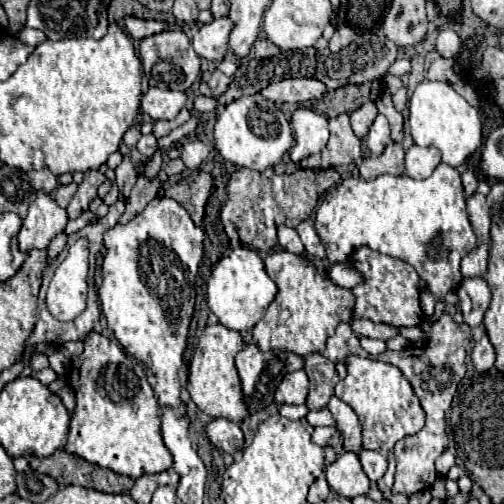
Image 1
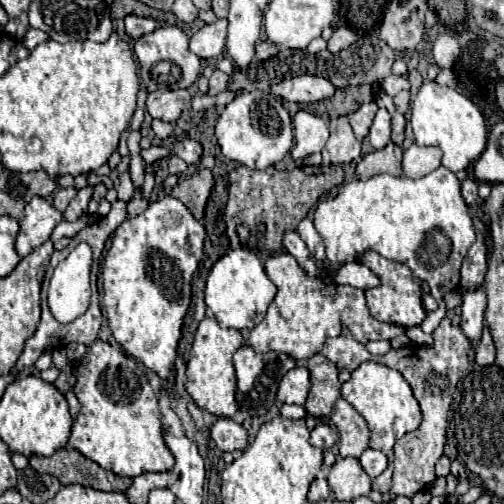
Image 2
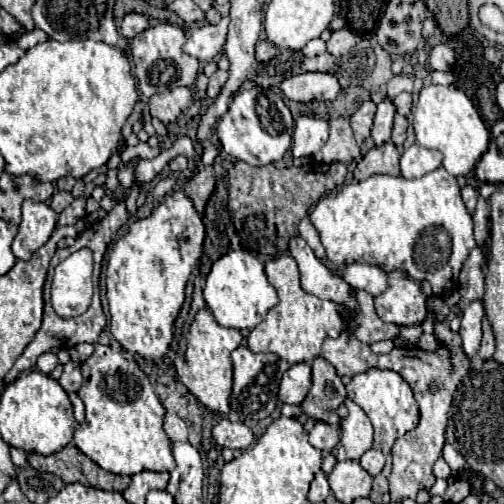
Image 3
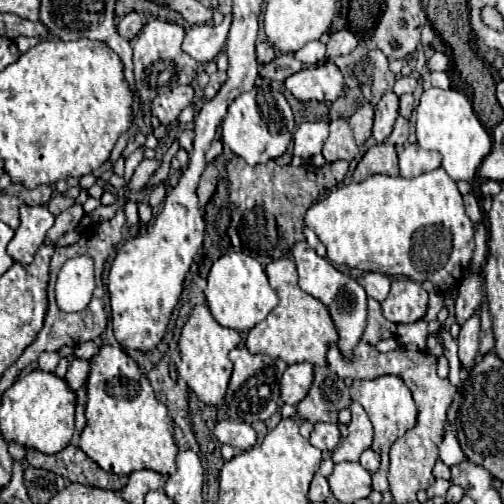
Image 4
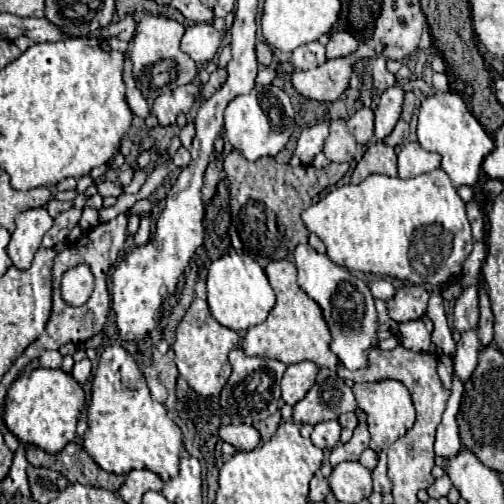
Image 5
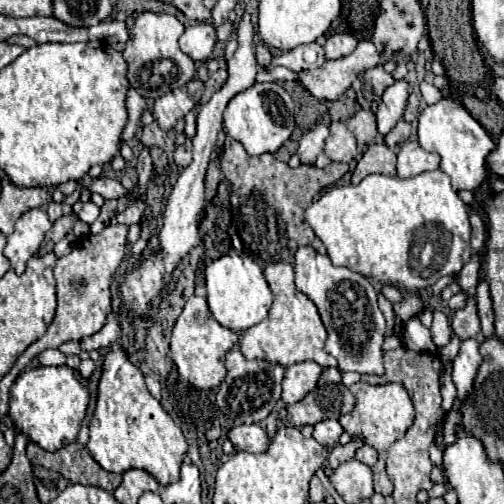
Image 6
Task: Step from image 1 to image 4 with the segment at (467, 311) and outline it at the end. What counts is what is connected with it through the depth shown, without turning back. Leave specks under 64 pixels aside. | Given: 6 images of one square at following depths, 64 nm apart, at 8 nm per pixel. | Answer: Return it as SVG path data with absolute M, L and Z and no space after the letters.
M476 310L464 324L458 336L458 356L462 362L462 368L474 366L474 356L478 354L480 344L480 310Z

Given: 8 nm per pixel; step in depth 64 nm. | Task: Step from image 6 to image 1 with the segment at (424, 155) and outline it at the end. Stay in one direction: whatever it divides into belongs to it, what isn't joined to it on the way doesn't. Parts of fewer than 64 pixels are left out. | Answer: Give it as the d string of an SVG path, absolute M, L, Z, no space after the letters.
M412 146L406 152L406 174L410 178L428 178L436 166L440 164L440 150L434 146L428 148L420 148L420 146Z

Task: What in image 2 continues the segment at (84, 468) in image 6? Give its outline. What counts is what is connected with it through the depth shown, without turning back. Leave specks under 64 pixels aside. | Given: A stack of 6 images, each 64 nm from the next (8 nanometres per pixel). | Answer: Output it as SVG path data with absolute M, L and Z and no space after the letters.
M60 448L48 458L32 456L30 466L40 474L56 476L64 486L82 484L104 492L126 492L132 484L132 478L124 478L110 470L104 470L72 448Z

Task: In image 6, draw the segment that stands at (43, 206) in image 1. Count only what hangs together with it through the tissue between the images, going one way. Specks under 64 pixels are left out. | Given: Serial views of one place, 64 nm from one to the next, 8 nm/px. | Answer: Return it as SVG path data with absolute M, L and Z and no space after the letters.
M34 208L22 214L16 220L16 230L8 236L8 244L4 248L6 258L10 260L16 274L22 274L26 270L28 260L32 254L38 252L44 234L52 228L52 222L48 220L46 210Z

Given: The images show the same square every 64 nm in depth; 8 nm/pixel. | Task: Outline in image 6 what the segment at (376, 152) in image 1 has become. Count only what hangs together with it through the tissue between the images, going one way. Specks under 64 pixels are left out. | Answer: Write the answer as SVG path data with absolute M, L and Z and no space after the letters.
M396 80L390 88L384 90L382 102L378 104L378 110L376 110L378 132L382 136L386 136L396 126L396 122L402 118L406 100L408 100L408 82L404 80Z

